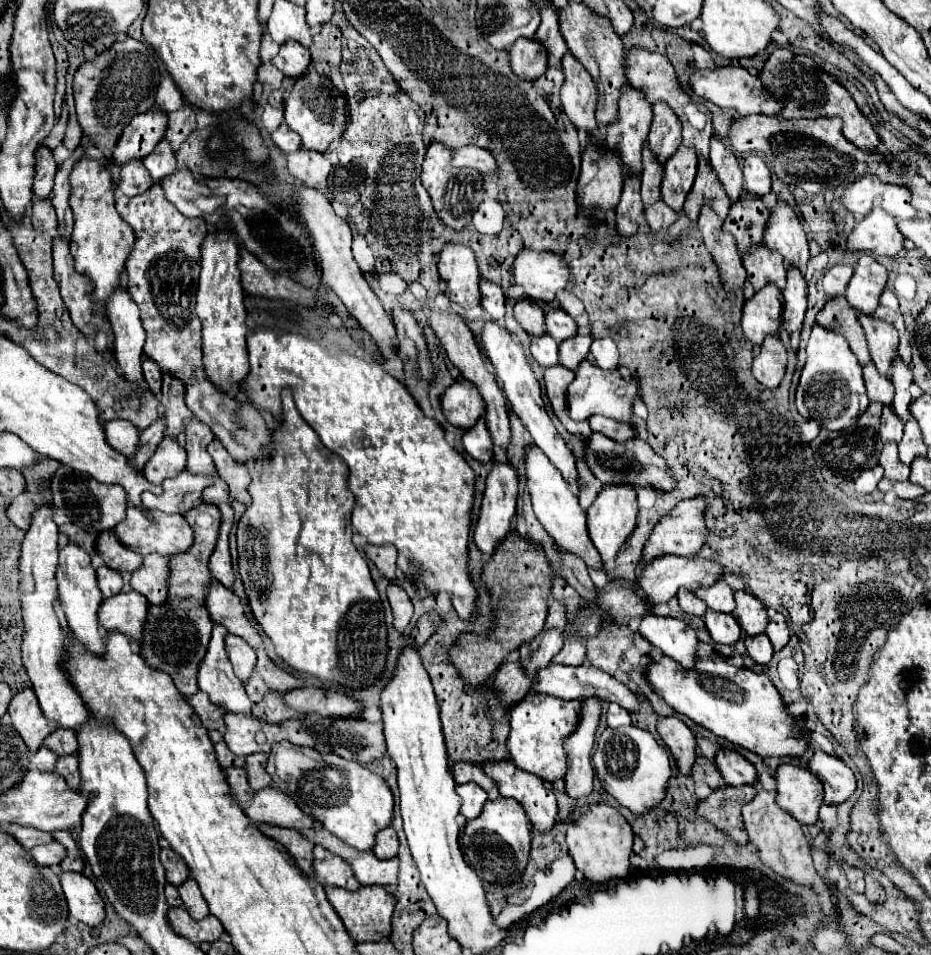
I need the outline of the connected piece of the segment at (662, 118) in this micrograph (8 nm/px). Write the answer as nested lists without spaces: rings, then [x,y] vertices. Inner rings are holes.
[[[665,103],[653,105],[653,123],[649,131],[649,149],[663,165],[681,145],[681,125]]]

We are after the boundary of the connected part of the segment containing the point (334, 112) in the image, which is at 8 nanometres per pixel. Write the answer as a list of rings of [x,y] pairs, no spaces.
[[[309,71],[303,77],[299,77],[295,81],[293,89],[291,89],[291,95],[289,95],[289,99],[285,103],[285,121],[287,123],[279,125],[279,129],[271,133],[273,143],[283,153],[293,153],[301,145],[305,149],[313,149],[313,151],[321,151],[323,153],[335,141],[335,137],[339,139],[343,135],[343,131],[345,131],[345,123],[347,123],[347,101],[337,91],[335,85],[331,85],[319,73]]]

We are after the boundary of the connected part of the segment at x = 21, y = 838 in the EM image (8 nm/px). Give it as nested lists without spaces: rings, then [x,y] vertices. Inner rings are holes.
[[[7,825],[5,833],[9,833],[11,837],[15,837],[15,841],[29,853],[33,847],[49,843],[51,835],[33,827],[23,827],[23,825]]]

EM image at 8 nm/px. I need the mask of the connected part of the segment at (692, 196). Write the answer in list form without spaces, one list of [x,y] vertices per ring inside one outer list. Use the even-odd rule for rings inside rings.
[[[699,157],[697,177],[695,177],[691,193],[685,199],[683,213],[687,213],[687,217],[691,217],[691,221],[697,221],[703,203],[709,203],[711,209],[719,215],[719,219],[725,219],[729,213],[729,207],[731,207],[731,203],[729,203],[721,183],[717,181],[715,173],[707,165],[707,161],[703,157]]]

